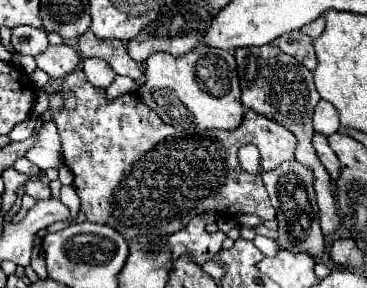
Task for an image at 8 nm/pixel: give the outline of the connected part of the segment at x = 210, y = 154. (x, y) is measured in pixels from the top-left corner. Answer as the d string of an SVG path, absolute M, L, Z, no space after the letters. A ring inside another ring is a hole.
M82 69L72 71L64 81L62 89L70 89L76 95L76 109L62 109L54 113L52 119L58 125L62 137L62 157L64 165L74 173L74 189L82 201L82 211L88 221L104 223L122 233L128 241L140 235L172 235L188 225L198 213L218 213L228 219L236 215L258 215L260 219L276 219L276 209L270 205L270 197L264 189L260 173L248 173L238 161L238 149L242 145L254 143L260 151L262 171L272 171L284 161L294 159L296 137L282 125L254 113L246 111L242 125L232 131L206 129L206 133L182 135L168 123L164 123L148 105L142 103L138 95L122 95L116 101L104 99L104 89L96 89L86 81Z

